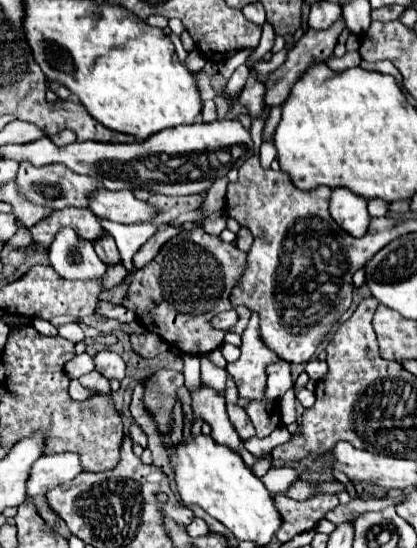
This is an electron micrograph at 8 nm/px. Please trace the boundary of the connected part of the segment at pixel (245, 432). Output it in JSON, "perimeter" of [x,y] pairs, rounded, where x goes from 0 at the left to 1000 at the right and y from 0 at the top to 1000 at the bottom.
{"perimeter":[[[544,692],[544,721],[540,721],[540,728],[544,728],[549,768],[564,779],[564,786],[573,790],[578,805],[597,801],[597,797],[612,797],[612,783],[607,783],[607,776],[602,776],[588,746],[568,743],[568,735],[564,735],[573,724],[568,724],[568,710],[559,710],[559,695],[549,695],[549,692]]]}

